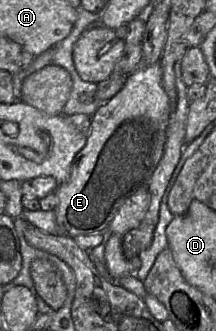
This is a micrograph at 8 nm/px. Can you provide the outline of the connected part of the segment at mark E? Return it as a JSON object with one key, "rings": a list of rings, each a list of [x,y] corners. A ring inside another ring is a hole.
{"rings":[[[160,61],[141,64],[127,76],[122,89],[92,116],[85,146],[77,153],[67,181],[58,185],[58,204],[54,209],[62,235],[75,237],[101,233],[107,229],[119,208],[139,191],[148,190],[150,179],[164,152],[170,113],[169,99],[162,86]]]}

